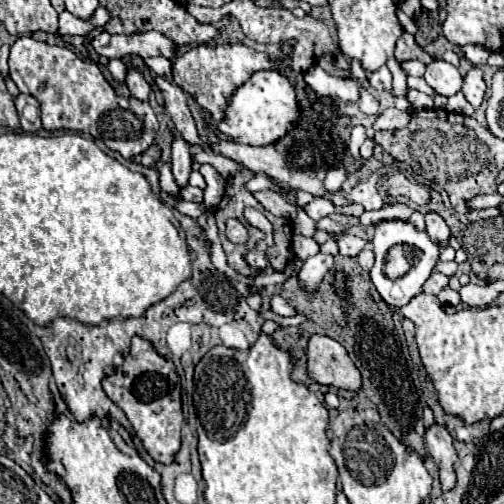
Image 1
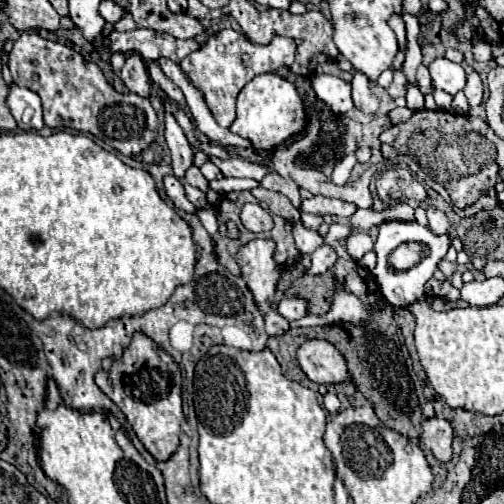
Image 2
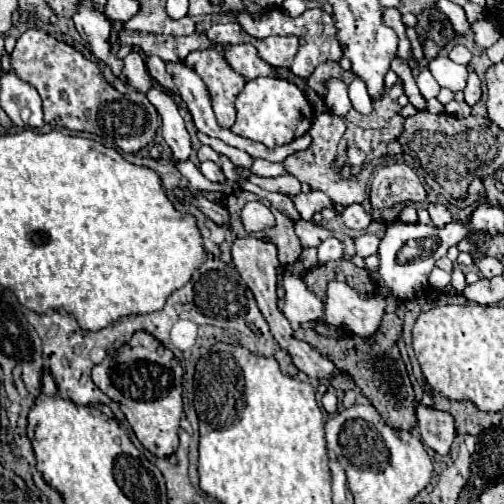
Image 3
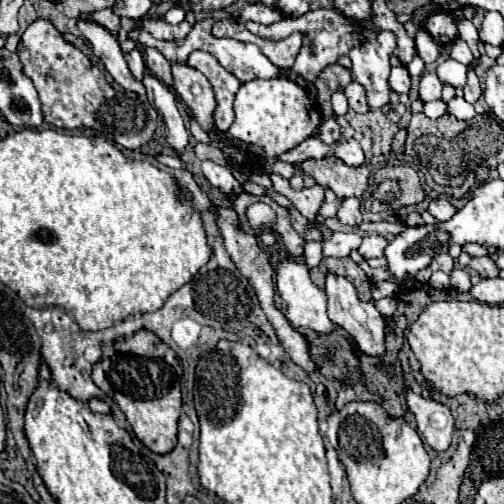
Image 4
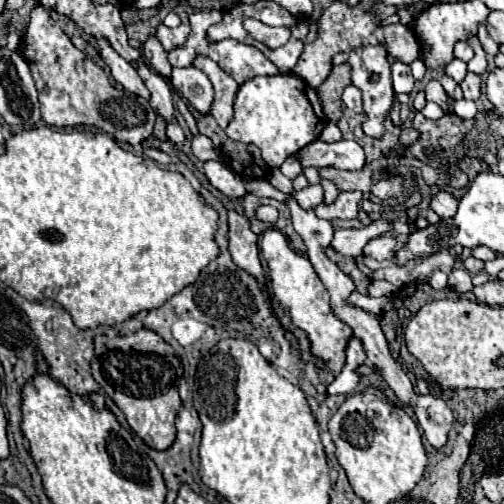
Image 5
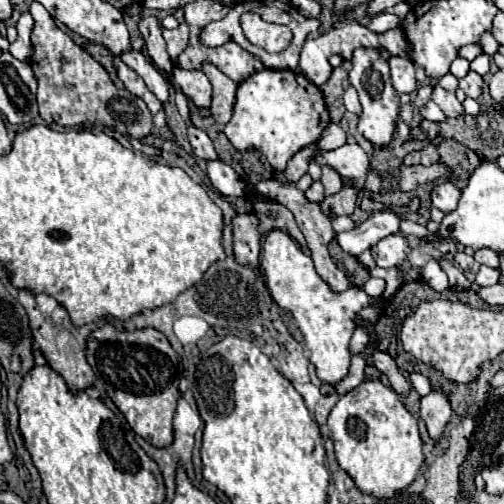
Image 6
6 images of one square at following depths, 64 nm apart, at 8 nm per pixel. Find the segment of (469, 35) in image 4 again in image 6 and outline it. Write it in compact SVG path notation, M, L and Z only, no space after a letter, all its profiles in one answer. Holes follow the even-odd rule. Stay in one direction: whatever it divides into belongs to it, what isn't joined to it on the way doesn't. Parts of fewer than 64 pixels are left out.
M480 54L480 56L476 56L476 58L470 62L470 68L472 68L476 74L484 76L484 74L488 74L488 68L490 68L490 58L488 58L486 54Z

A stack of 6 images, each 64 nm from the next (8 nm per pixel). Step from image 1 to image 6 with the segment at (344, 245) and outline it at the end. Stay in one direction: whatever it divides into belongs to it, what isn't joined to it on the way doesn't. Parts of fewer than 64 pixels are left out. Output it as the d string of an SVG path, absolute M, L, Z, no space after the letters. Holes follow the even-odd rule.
M392 234L392 236L386 236L384 240L380 240L378 244L374 244L370 248L370 252L380 268L392 268L392 266L400 264L404 258L408 258L410 246L404 236Z

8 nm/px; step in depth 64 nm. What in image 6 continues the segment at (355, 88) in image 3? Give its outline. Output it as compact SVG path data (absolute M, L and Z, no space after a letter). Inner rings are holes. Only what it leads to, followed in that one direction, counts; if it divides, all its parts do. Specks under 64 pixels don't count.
M352 86L344 92L344 106L346 106L348 112L354 112L354 114L360 114L362 112L360 100L358 100L358 92Z

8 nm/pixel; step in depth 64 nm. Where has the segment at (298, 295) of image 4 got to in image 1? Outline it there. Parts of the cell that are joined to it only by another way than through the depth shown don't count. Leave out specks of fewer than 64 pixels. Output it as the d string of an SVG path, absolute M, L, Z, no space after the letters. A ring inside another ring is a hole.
M276 294L276 296L270 298L270 306L272 306L272 310L274 310L276 314L280 314L280 316L294 316L294 314L296 314L296 310L294 310L280 294Z

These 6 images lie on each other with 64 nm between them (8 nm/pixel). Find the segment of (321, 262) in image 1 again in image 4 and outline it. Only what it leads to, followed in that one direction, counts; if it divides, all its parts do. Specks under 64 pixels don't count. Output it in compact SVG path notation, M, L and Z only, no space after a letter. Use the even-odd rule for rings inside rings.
M336 232L322 242L322 254L328 258L344 258L352 248L360 246L362 236L356 232Z

